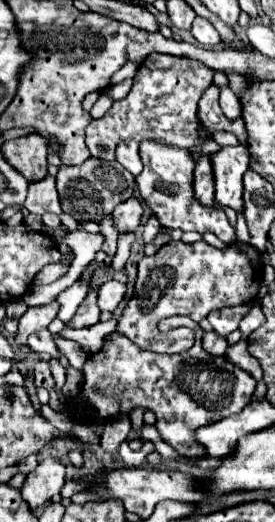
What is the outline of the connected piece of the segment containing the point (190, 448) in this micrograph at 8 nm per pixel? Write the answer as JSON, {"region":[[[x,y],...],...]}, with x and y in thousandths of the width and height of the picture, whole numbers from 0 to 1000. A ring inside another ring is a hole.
{"region":[[[705,625],[705,690],[698,670],[662,678],[560,678],[502,667],[451,640],[407,636],[378,648],[371,670],[327,678],[298,705],[298,743],[269,762],[269,793],[298,812],[385,808],[422,793],[473,797],[495,782],[553,785],[575,801],[575,828],[596,847],[669,874],[735,874],[742,858],[705,843],[705,824],[873,789],[924,751],[931,728],[858,705],[815,682],[771,682],[735,667],[742,632]]]}

